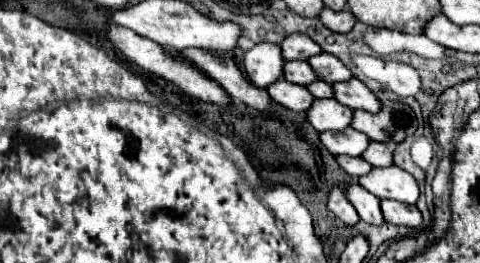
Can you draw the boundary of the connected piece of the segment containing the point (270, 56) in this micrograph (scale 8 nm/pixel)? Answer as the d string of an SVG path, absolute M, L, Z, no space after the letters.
M271 42L255 44L249 52L245 52L243 62L245 62L247 78L259 88L267 88L283 78L285 60L279 44L271 44Z

